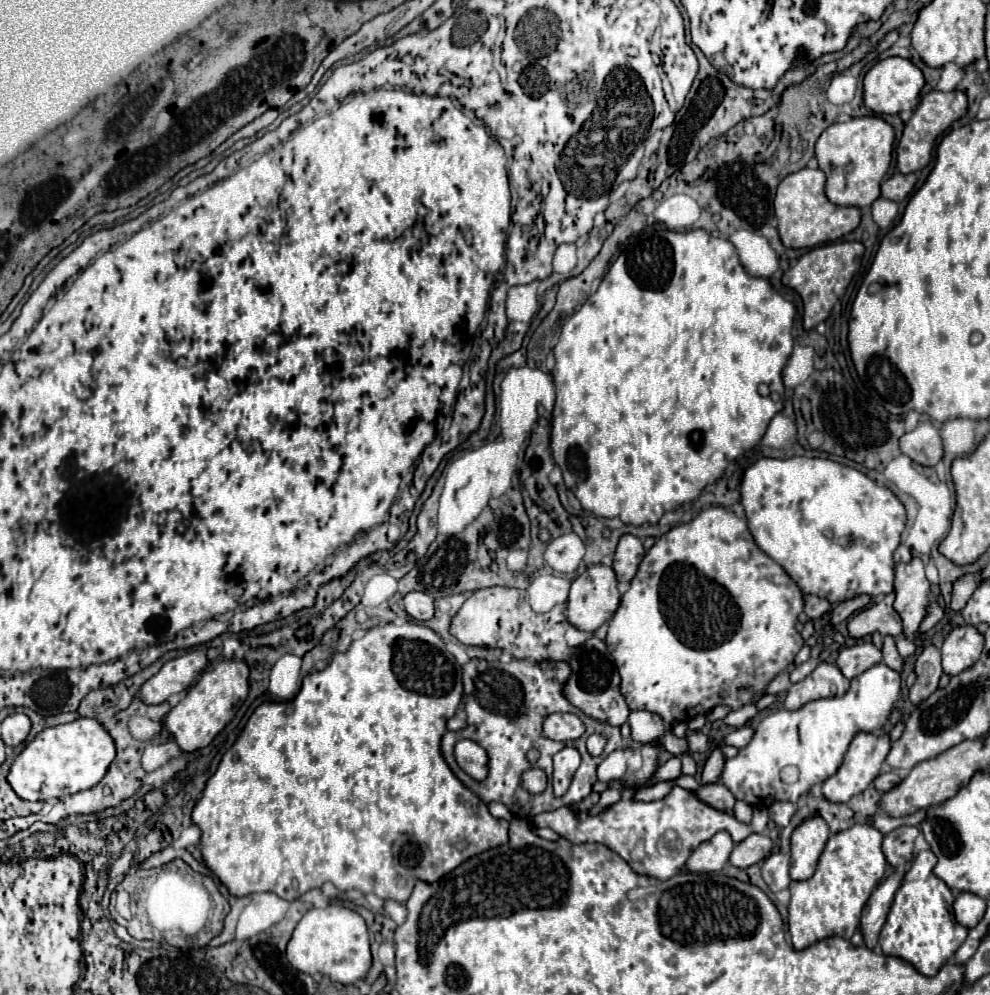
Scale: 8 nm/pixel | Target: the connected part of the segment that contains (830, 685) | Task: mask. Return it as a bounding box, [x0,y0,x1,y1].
[785,662,849,710]

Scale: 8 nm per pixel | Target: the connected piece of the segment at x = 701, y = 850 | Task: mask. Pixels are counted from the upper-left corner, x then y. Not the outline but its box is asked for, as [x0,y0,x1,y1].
[687,832,733,874]

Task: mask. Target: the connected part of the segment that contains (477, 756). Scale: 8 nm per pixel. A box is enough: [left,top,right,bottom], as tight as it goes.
[455,740,487,780]

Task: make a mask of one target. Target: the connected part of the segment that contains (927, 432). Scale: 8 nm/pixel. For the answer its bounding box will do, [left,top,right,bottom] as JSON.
[899,420,943,466]

